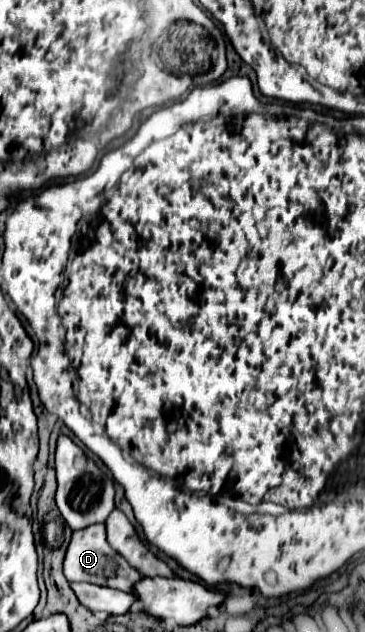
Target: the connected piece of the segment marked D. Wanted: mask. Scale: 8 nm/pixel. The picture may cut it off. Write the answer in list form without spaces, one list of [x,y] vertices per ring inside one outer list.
[[[93,523],[85,529],[73,531],[65,559],[63,559],[63,575],[69,581],[87,581],[87,583],[103,585],[103,587],[113,587],[119,591],[131,591],[133,583],[141,579],[141,573],[129,567],[129,563],[125,563],[125,559],[121,559],[121,555],[109,547],[109,543],[105,541],[103,523]]]

